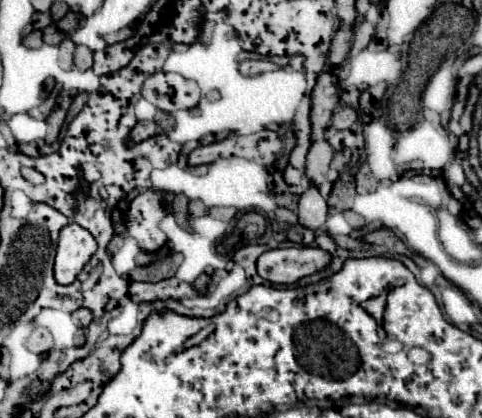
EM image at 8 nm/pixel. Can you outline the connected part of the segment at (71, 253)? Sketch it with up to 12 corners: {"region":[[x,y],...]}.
{"region":[[77,223],[59,233],[55,279],[73,283],[95,251]]}

